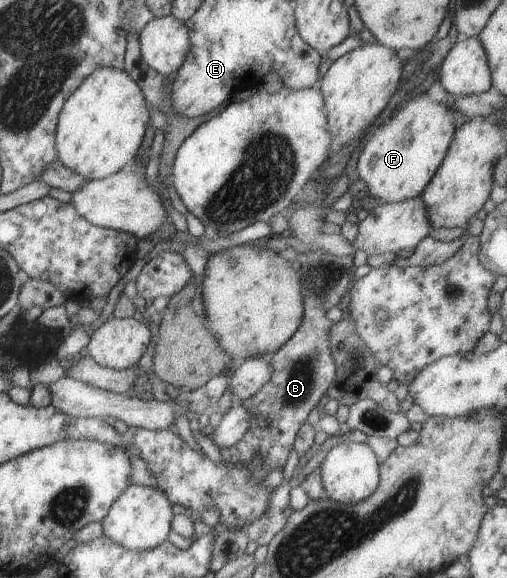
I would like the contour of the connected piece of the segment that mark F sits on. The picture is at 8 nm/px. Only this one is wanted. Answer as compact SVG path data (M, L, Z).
M426 92L419 93L413 98L401 102L401 105L392 110L391 116L386 118L381 126L375 129L373 135L365 142L357 159L355 172L363 180L371 196L381 202L403 202L418 196L424 186L431 180L441 164L455 128L451 118L447 115L444 103L431 100Z

